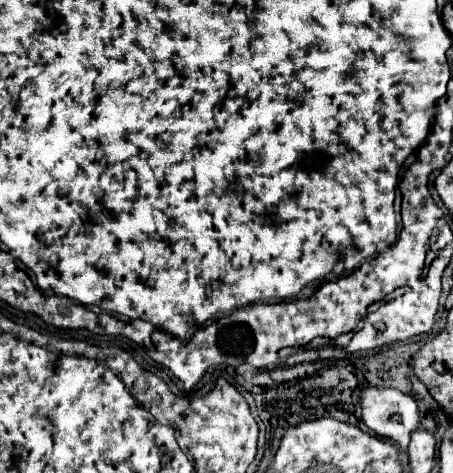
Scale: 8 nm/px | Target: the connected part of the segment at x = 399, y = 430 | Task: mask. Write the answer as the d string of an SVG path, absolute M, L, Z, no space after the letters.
M367 388L361 392L363 422L377 434L407 450L411 434L419 428L419 410L413 396L395 388Z

